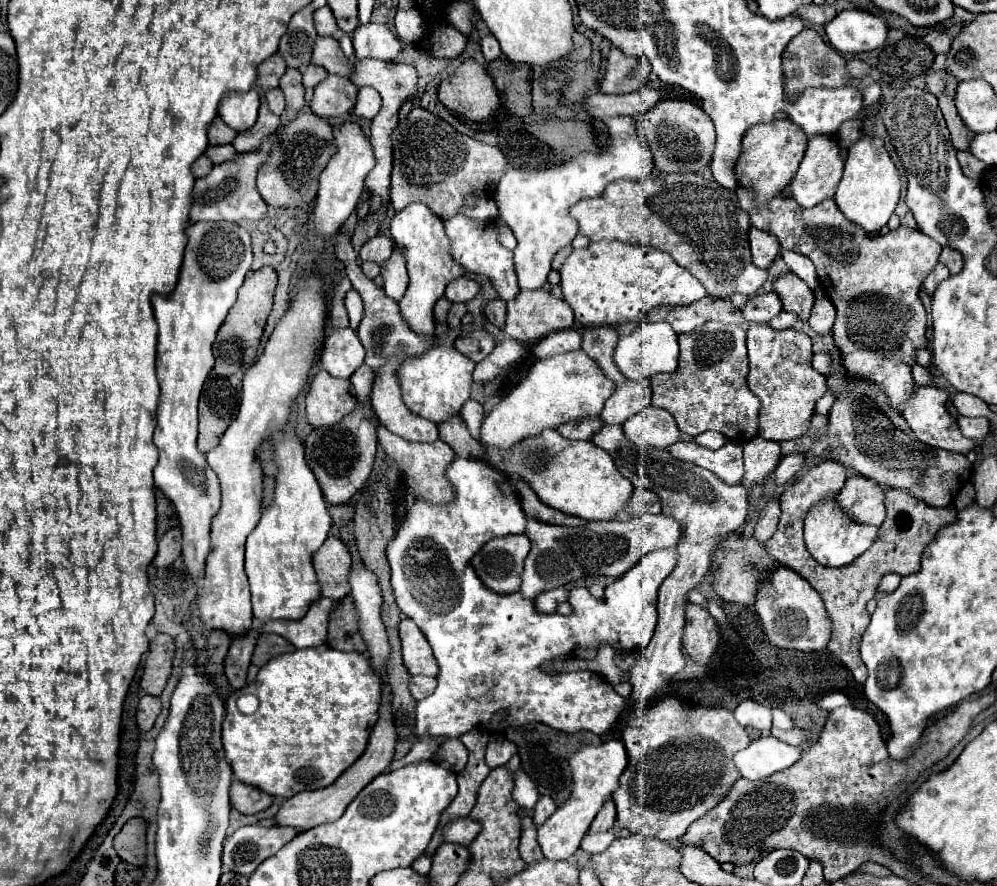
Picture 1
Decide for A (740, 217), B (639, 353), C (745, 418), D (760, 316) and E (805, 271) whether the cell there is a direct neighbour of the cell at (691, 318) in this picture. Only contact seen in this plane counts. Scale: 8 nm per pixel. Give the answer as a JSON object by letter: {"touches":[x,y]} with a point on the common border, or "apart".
{"A":{"touches":[718,296]},"B":{"touches":[670,325]},"C":{"touches":[707,322]},"D":{"touches":[741,315]},"E":"apart"}

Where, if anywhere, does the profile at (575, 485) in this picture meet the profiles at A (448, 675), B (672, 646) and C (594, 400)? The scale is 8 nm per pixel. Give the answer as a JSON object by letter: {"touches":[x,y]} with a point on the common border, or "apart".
{"A":{"touches":[495,468]},"B":{"touches":[614,462]},"C":{"touches":[519,440]}}

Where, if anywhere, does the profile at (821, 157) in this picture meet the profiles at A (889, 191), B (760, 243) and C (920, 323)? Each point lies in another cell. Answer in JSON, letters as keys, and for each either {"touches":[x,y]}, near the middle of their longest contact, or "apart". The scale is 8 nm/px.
{"A":{"touches":[841,177]},"B":"apart","C":{"touches":[807,207]}}

